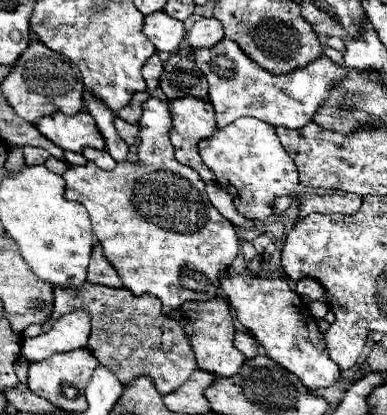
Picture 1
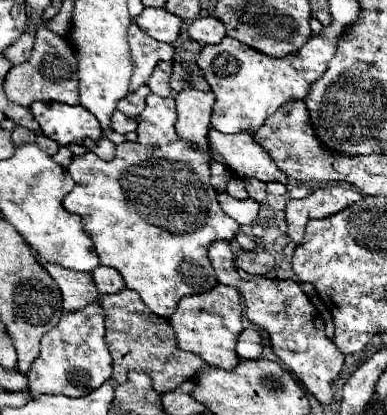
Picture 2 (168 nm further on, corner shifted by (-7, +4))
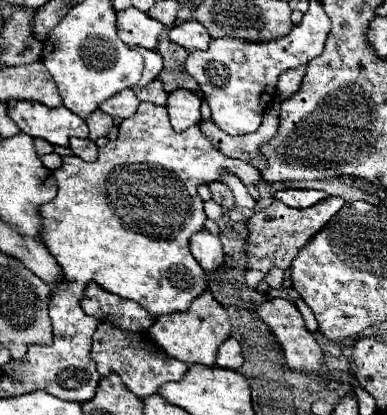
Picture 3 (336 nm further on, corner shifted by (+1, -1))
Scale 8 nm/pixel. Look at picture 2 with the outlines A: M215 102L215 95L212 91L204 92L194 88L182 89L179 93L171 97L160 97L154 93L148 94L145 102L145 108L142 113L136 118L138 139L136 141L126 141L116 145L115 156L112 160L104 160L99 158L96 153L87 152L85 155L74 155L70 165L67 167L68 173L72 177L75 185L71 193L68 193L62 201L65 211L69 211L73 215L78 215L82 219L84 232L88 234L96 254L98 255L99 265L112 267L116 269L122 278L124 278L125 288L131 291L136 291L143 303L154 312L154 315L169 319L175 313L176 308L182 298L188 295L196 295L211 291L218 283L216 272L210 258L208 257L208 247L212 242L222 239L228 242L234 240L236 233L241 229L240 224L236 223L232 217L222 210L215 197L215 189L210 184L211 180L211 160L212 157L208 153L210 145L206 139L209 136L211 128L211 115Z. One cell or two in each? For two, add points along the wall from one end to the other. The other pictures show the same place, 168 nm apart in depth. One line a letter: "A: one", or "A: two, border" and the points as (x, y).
A: two, border (173, 96), (176, 111), (174, 123), (176, 133), (181, 138), (194, 142), (207, 153)

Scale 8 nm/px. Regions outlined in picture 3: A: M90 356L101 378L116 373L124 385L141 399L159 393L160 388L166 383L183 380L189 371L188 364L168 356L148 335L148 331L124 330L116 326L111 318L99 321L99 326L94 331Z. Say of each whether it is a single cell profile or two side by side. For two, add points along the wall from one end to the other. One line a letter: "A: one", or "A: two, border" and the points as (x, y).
A: one

